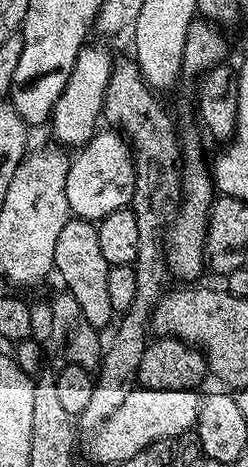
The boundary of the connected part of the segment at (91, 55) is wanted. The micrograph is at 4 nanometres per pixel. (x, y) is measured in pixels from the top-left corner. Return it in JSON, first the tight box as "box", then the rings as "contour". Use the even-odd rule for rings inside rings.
{"box":[50,44,114,147],"contour":[[[85,44],[81,48],[78,59],[74,63],[74,71],[52,112],[50,130],[52,129],[53,135],[61,141],[59,142],[61,146],[83,147],[87,145],[90,138],[96,136],[98,132],[96,124],[101,124],[102,121],[104,96],[110,83],[114,56],[112,57],[110,50],[92,44]]]}

